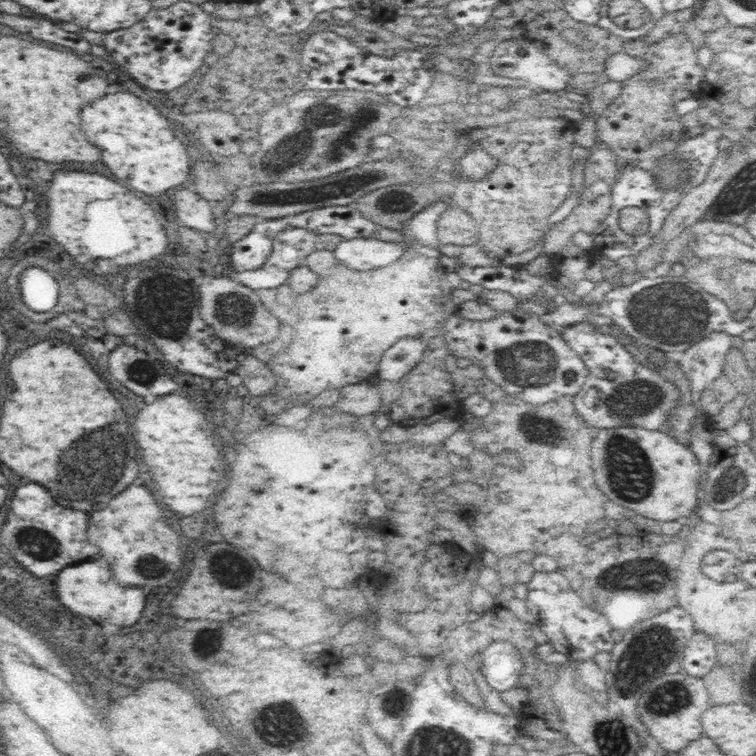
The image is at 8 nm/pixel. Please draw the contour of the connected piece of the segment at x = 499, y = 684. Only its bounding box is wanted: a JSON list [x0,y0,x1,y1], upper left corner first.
[480,641,523,692]

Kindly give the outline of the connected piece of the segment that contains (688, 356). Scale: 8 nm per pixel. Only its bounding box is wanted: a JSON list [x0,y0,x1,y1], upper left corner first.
[677,331,734,404]

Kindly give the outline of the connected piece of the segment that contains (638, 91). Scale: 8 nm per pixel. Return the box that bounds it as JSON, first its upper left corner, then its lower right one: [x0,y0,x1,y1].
[597,7,706,190]

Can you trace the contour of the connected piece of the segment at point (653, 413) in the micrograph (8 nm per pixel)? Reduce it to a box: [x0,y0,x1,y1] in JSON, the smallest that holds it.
[561,319,679,431]

